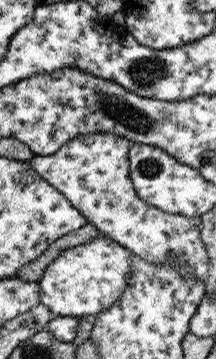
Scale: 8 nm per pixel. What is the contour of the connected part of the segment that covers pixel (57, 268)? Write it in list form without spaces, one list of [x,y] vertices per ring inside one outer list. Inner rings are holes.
[[[99,235],[84,244],[61,251],[51,262],[38,281],[40,302],[48,306],[57,317],[97,316],[113,306],[126,292],[132,268],[132,252],[118,242]]]

